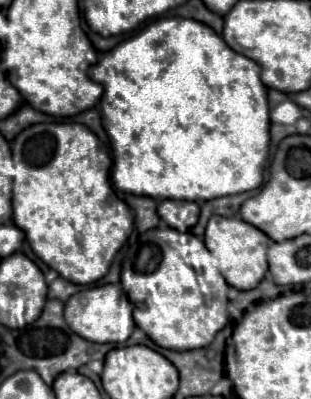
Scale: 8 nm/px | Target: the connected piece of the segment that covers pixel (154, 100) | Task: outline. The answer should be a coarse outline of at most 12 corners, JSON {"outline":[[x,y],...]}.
{"outline":[[169,16],[89,70],[113,186],[263,182],[259,64]]}

